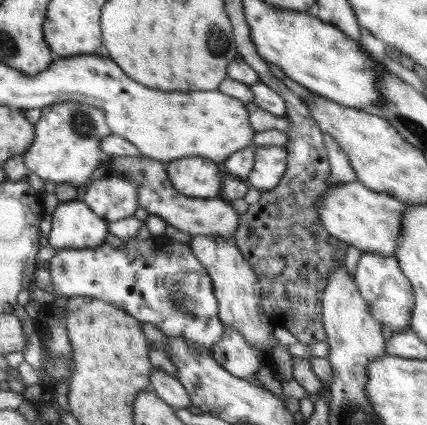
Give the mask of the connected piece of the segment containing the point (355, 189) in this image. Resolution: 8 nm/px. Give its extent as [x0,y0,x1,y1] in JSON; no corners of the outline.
[316,182,406,256]

